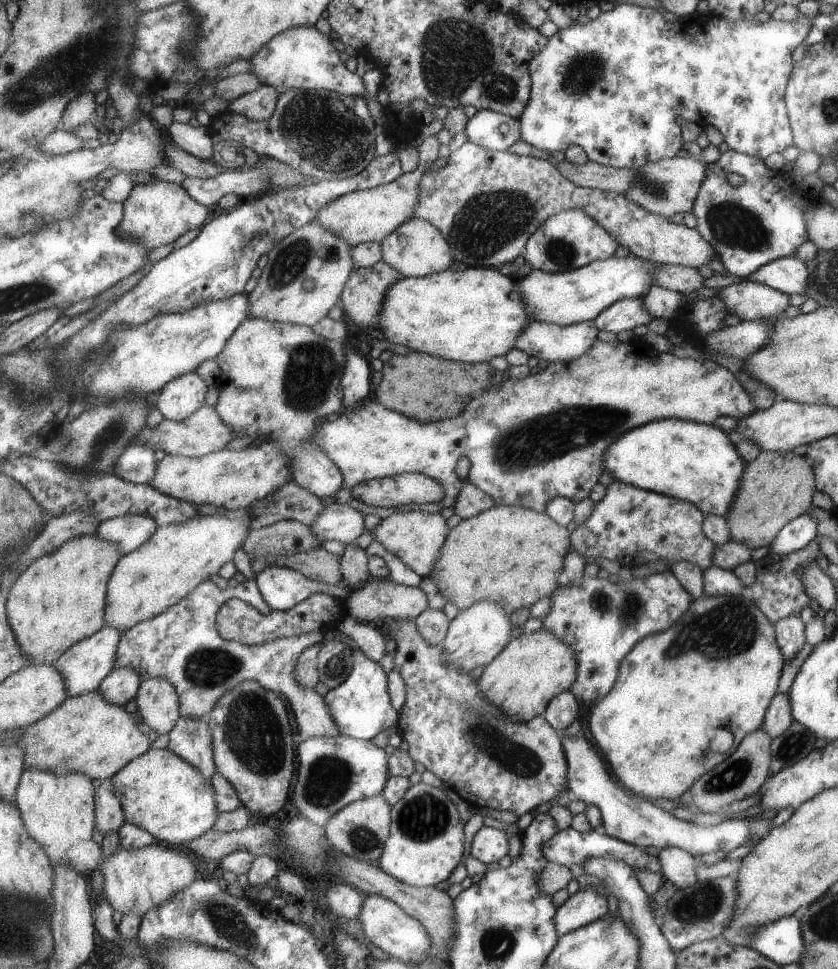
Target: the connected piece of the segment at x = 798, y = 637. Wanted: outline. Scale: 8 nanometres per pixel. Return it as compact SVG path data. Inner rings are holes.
M788 614L773 622L774 636L782 652L784 662L791 660L805 642L804 625L799 615Z

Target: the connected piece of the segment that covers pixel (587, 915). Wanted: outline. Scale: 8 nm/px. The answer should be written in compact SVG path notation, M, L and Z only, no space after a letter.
M587 886L577 890L558 908L554 921L559 936L563 936L604 917L608 912L607 897L597 894L595 887Z

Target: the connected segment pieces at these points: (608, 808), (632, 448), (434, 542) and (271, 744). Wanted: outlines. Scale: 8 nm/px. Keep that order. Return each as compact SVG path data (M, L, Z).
M577 736L562 737L562 739L568 758L569 788L577 795L578 800L600 808L605 834L625 841L627 844L644 849L646 846L655 846L660 850L663 847L679 847L691 856L717 850L727 854L739 845L743 845L749 838L755 838L755 836L763 838L771 830L771 818L764 814L743 817L740 820L725 820L710 827L676 819L670 812L655 807L652 802L640 796L632 795L623 785L615 782L603 758L597 754L595 747L589 744L587 738Z
M659 419L642 424L624 432L604 454L604 468L617 481L628 485L679 500L691 501L705 516L719 515L725 517L733 504L734 494L738 491L746 462L738 455L735 443L729 434L707 423L684 421L681 419Z
M423 511L394 512L371 531L373 540L380 542L392 552L403 564L412 568L422 577L429 577L435 568L435 563L440 553L440 548L446 542L446 536L450 533L447 520L439 513L426 513Z
M244 681L226 692L218 700L208 719L181 716L175 728L169 733L167 748L198 768L208 781L211 781L214 774L219 771L236 788L240 801L252 812L255 820L273 817L289 800L293 776L296 776L297 758L291 716L285 698L281 698L281 694L278 695L276 690L265 688L258 682Z

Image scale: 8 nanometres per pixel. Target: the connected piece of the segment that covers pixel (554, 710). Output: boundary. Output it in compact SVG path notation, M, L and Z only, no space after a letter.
M569 690L552 699L544 715L551 726L560 732L564 732L578 719L579 712L581 712L579 700Z

